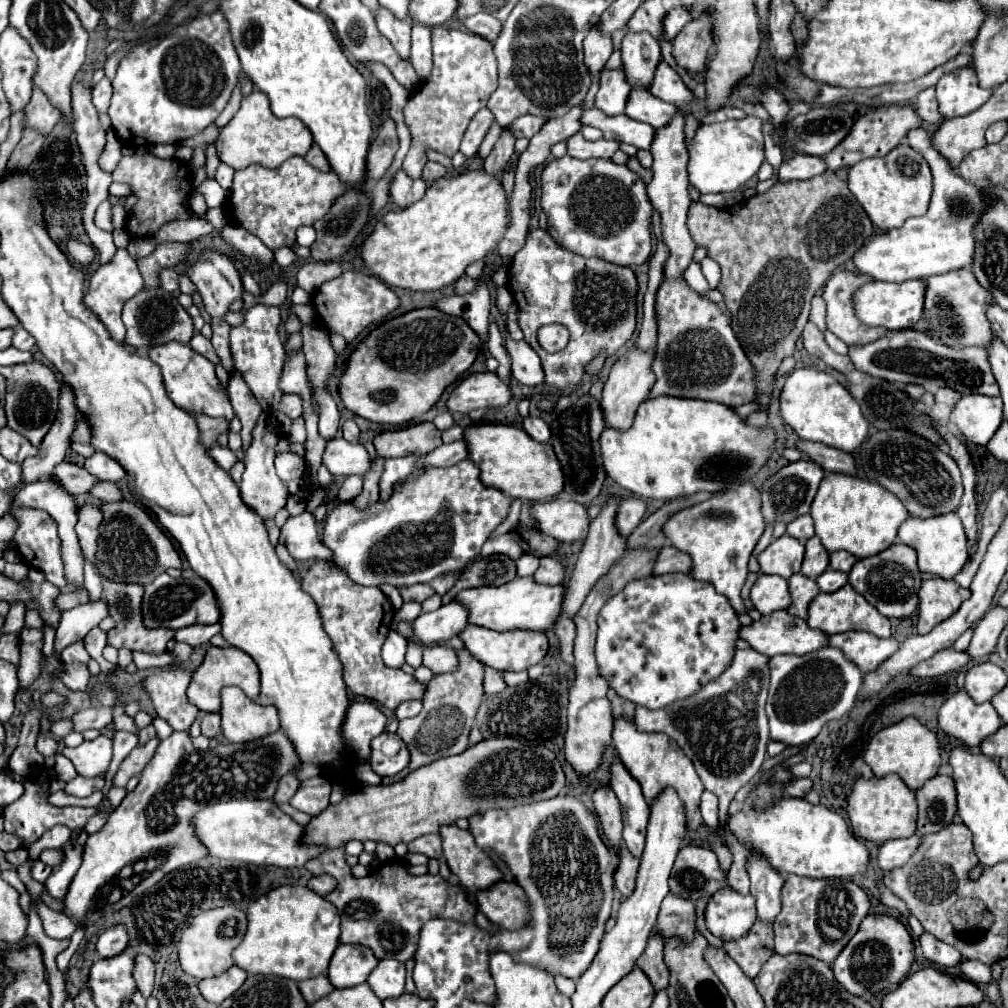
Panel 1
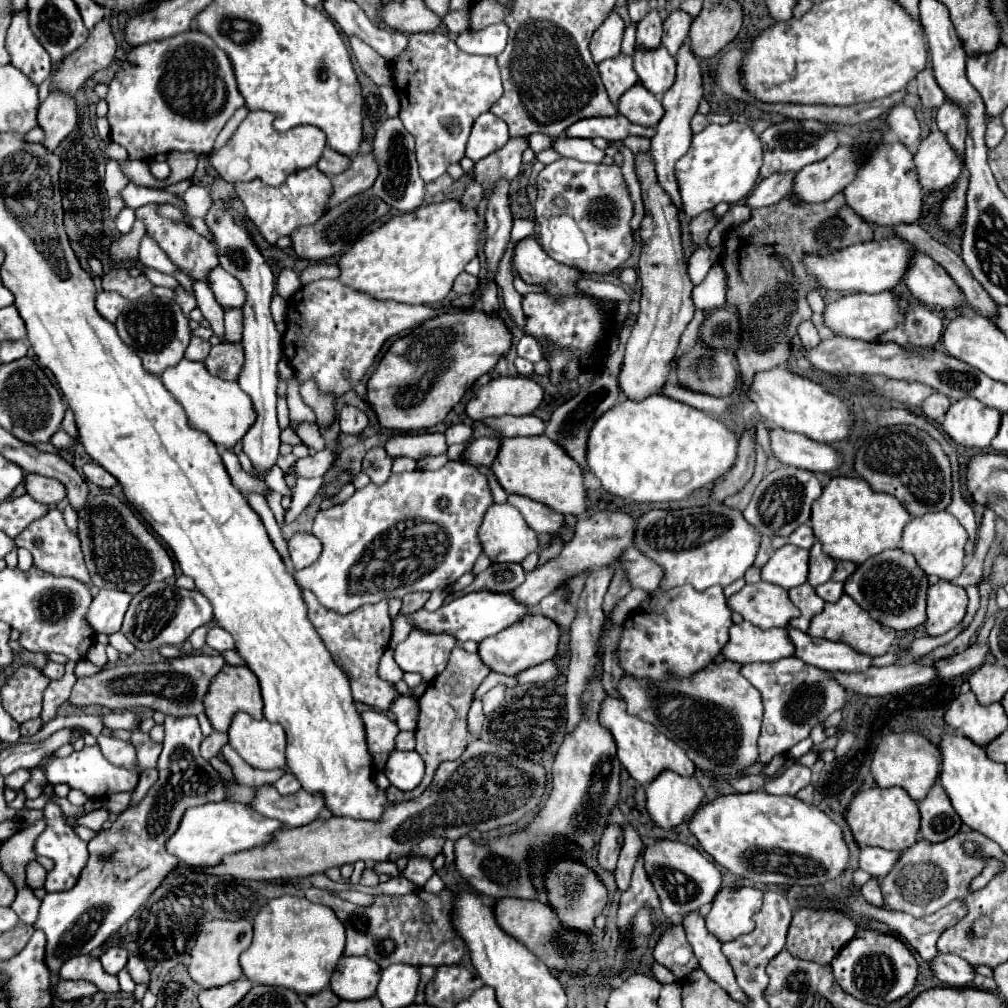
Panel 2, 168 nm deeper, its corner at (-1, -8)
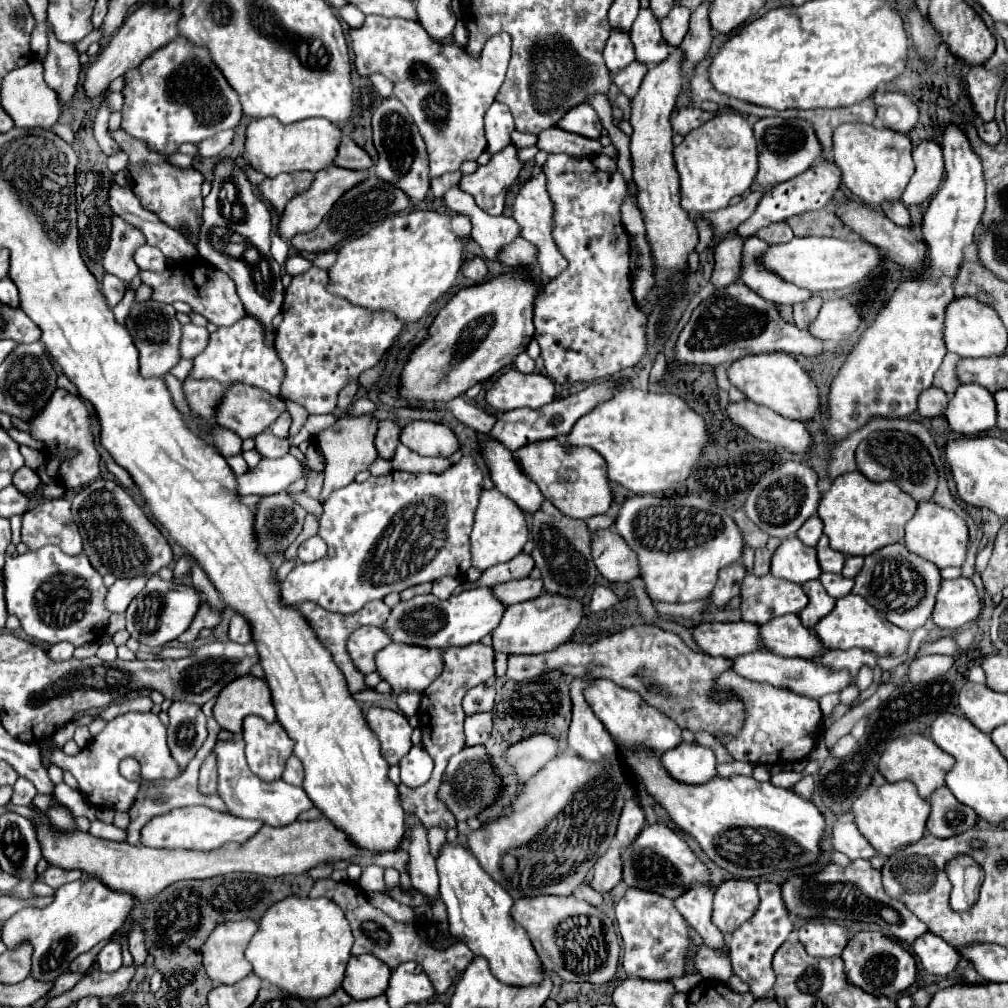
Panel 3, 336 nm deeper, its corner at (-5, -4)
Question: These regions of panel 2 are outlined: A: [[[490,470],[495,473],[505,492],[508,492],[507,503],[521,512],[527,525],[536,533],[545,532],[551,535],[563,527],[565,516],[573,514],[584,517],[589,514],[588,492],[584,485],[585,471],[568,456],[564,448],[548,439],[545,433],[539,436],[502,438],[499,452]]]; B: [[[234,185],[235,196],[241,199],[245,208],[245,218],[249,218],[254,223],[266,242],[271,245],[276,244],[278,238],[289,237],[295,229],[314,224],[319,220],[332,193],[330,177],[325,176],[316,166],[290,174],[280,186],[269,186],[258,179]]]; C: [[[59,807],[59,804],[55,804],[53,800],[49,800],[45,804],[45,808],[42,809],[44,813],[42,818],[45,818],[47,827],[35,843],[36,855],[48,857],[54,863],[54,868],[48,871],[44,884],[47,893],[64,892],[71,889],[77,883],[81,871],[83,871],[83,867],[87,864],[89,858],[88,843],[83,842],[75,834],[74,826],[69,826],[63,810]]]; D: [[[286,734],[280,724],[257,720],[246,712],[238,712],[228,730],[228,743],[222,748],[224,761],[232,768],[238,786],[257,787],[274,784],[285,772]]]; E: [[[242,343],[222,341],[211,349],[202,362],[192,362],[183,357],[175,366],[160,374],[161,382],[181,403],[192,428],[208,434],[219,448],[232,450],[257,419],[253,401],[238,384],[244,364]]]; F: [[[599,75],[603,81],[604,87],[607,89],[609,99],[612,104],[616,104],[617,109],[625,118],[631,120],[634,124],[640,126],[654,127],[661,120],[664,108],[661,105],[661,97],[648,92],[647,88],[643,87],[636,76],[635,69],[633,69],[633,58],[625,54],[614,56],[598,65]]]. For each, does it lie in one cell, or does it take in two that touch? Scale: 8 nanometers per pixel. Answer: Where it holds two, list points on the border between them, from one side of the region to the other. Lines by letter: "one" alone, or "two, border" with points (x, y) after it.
A: two, border (508, 494), (519, 493), (527, 495), (564, 517)
B: one
C: one
D: two, border (228, 741), (236, 752), (254, 767), (267, 770), (285, 766)
E: two, border (203, 361), (204, 366), (213, 375), (237, 382)
F: two, border (637, 80), (618, 98), (617, 104)

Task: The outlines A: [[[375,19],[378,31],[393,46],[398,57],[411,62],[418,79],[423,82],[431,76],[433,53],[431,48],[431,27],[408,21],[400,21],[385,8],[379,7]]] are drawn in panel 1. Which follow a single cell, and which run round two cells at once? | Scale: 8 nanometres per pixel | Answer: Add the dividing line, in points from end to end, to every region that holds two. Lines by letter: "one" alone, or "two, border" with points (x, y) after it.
A: two, border (413, 23), (410, 27), (409, 61)

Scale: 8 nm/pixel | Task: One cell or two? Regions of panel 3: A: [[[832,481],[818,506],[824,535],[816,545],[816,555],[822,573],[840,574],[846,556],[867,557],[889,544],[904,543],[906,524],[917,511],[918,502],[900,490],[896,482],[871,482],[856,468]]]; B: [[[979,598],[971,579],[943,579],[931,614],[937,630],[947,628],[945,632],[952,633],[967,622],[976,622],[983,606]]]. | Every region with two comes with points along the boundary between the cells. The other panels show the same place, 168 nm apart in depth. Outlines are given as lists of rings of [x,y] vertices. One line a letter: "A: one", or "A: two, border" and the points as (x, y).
A: two, border (824, 535), (836, 551), (846, 555)
B: one

